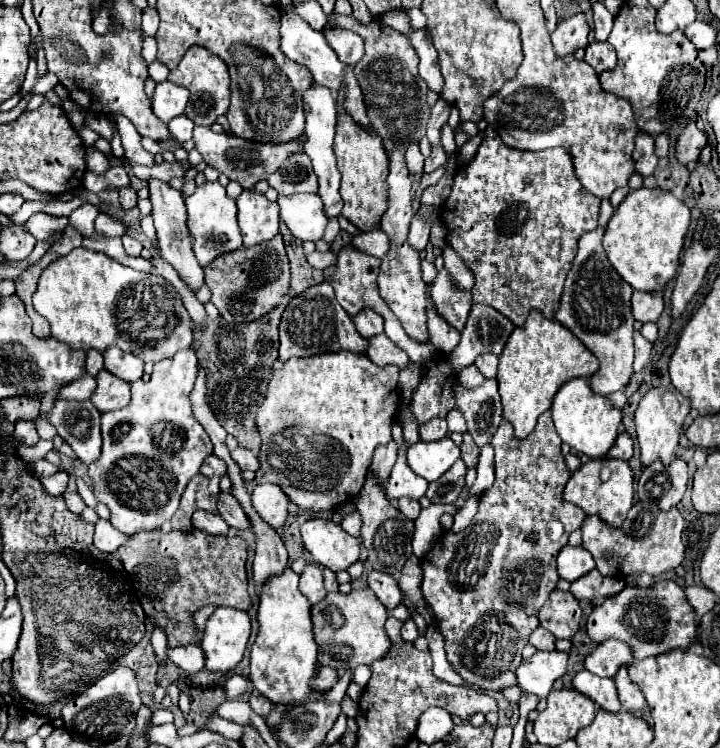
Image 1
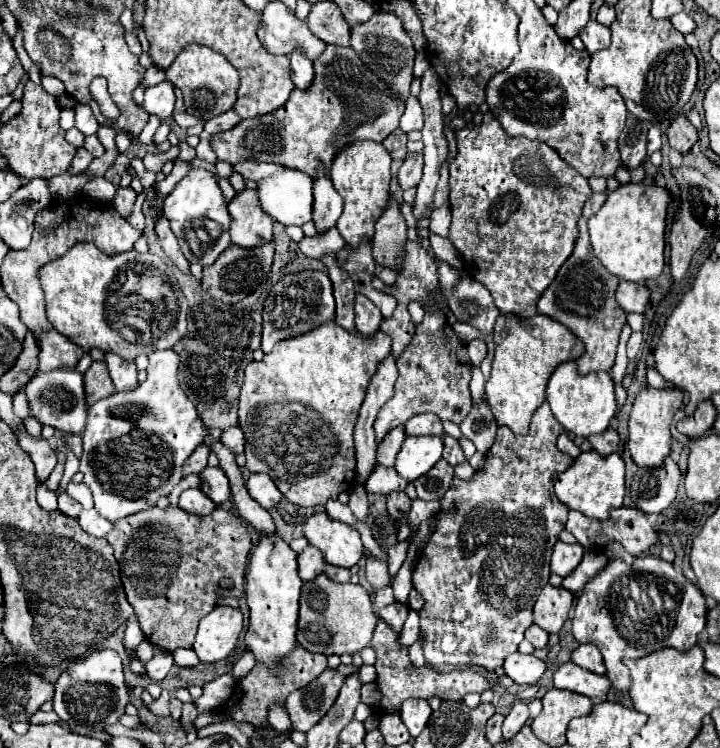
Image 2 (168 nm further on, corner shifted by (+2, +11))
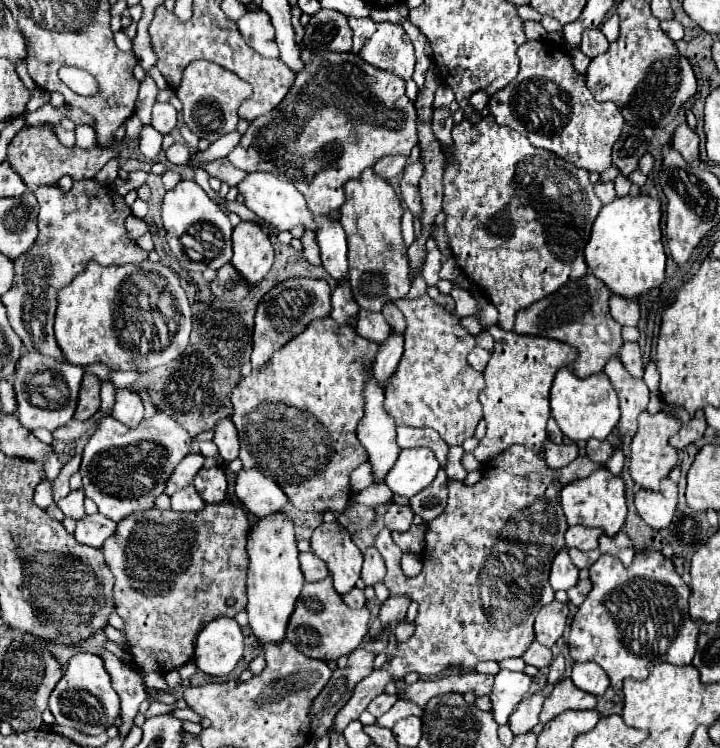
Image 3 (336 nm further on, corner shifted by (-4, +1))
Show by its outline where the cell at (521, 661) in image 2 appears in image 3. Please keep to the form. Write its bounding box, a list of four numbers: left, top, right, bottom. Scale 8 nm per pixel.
[492,670,534,726]

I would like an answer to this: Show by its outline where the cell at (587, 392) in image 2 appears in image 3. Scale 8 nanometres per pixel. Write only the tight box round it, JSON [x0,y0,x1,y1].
[550,368,620,442]

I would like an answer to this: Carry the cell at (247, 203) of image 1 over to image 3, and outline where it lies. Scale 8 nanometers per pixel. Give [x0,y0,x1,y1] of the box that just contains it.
[232,222,274,286]

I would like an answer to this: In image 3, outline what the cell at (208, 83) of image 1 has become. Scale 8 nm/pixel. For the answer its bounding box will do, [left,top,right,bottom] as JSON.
[176,60,250,142]

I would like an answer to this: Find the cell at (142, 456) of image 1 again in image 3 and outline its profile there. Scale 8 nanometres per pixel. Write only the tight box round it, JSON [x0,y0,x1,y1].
[80,410,190,524]

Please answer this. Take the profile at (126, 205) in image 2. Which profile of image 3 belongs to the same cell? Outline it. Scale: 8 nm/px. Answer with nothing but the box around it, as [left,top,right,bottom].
[126,216,148,240]

